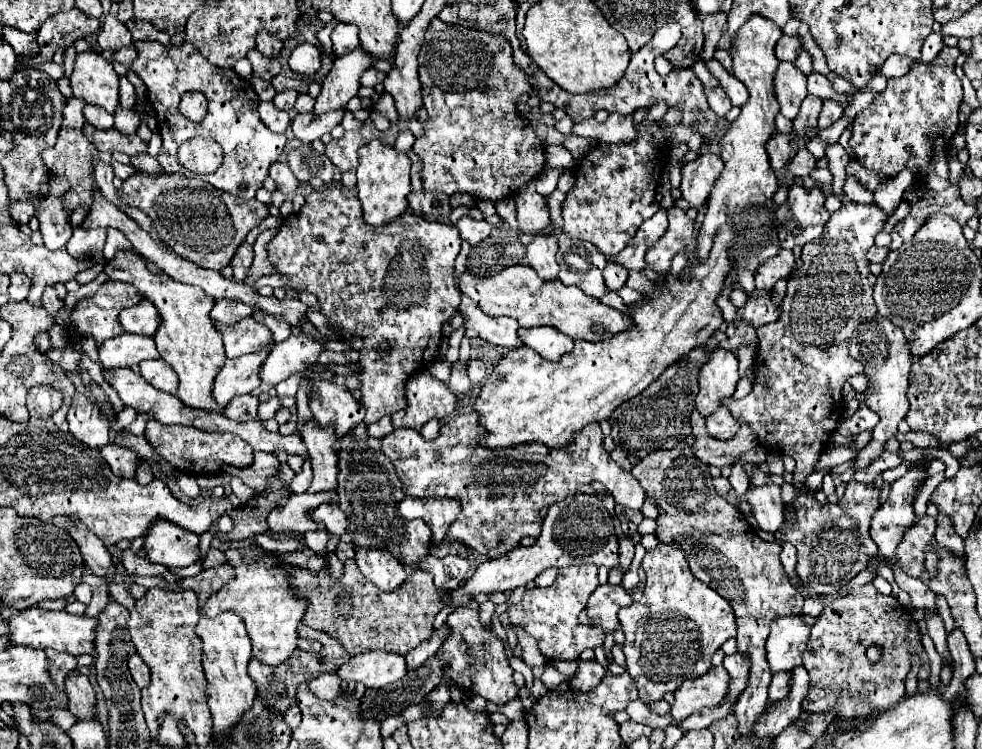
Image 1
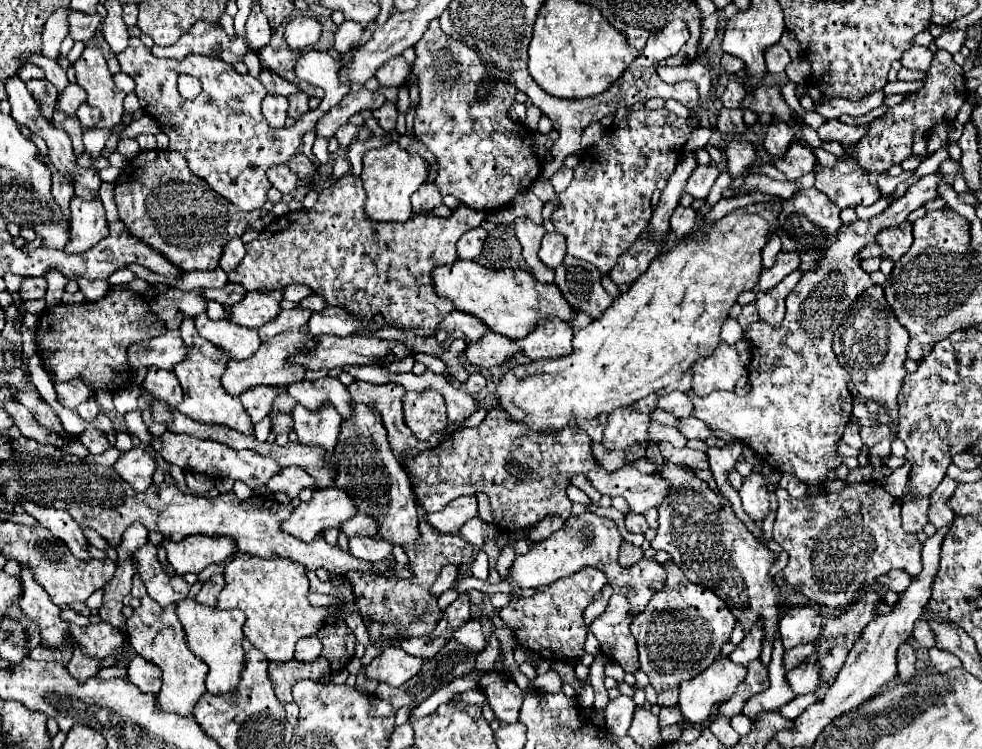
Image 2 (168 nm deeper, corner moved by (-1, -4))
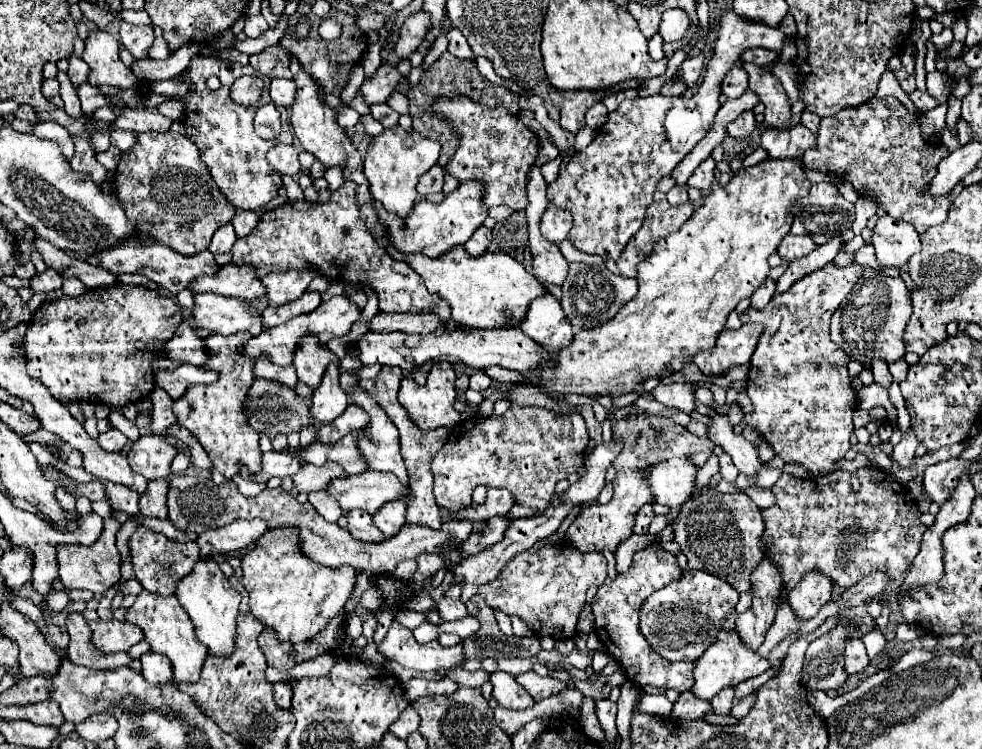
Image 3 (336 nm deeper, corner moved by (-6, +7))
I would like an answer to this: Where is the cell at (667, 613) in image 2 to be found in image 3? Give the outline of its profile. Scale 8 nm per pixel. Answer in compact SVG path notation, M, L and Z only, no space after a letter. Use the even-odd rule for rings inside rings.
M689 570L645 600L641 608L641 632L665 660L697 660L715 642L725 616L735 610L737 602L739 592L727 582L707 572Z

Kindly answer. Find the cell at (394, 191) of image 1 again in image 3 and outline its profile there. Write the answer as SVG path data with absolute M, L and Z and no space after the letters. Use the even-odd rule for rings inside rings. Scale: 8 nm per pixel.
M393 126L393 128L385 128L383 134L371 138L369 146L367 146L367 154L365 154L365 178L369 180L369 192L373 196L375 202L381 202L383 208L387 208L387 212L395 212L397 216L407 216L415 204L415 198L417 198L417 192L415 192L415 184L417 184L417 178L421 174L425 174L439 158L439 150L441 150L441 144L435 142L435 140L429 140L425 136L421 136L419 132L407 132L403 130L401 126Z

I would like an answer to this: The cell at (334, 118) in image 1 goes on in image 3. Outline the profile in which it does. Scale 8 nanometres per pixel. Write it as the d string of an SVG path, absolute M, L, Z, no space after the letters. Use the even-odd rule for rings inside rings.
M383 62L377 70L377 74L373 78L367 78L361 86L361 94L365 98L365 102L369 104L379 104L379 102L385 102L391 92L397 88L397 84L401 82L403 74L399 74L399 70L389 64L389 62Z

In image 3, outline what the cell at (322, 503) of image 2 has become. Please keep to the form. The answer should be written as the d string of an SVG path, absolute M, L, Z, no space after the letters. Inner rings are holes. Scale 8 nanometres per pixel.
M367 470L357 476L333 480L327 492L335 496L335 500L343 508L343 514L357 508L375 514L383 504L403 498L407 494L407 486L403 486L389 472Z

